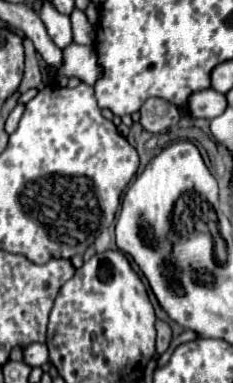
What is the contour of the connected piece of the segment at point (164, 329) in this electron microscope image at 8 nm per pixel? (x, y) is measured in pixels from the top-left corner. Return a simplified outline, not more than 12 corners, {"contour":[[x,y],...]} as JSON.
{"contour":[[163,320],[155,322],[157,328],[157,356],[169,348],[171,328]]}

